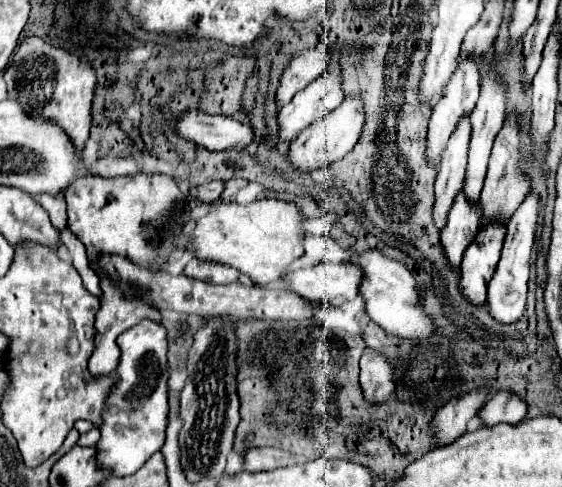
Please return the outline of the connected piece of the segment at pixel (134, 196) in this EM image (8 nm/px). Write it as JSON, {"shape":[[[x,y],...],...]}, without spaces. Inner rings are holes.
{"shape":[[[136,173],[132,177],[80,177],[76,183],[72,181],[66,191],[68,203],[68,229],[82,239],[88,251],[90,267],[96,269],[96,255],[100,251],[120,253],[128,259],[134,259],[138,265],[158,265],[162,267],[168,261],[168,255],[180,247],[174,233],[180,225],[180,219],[188,221],[188,199],[176,185],[174,177],[170,175],[146,175]]]}

